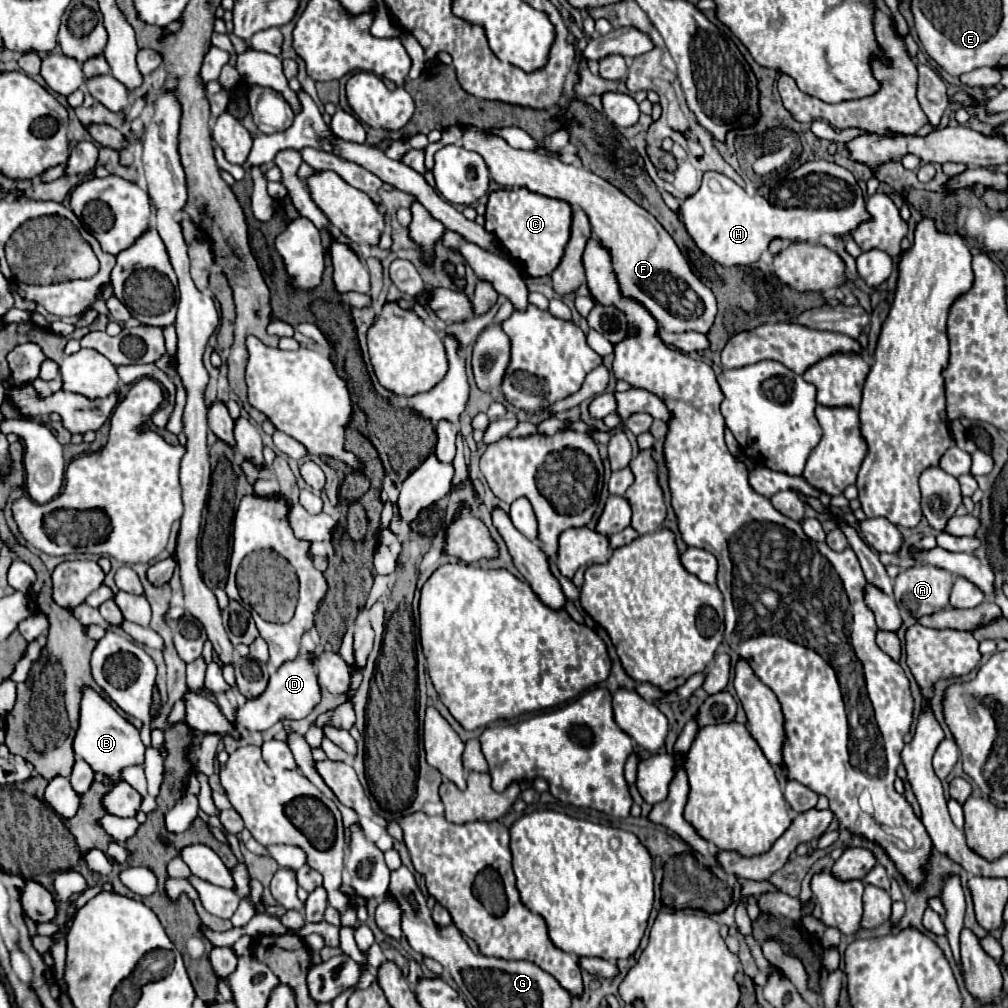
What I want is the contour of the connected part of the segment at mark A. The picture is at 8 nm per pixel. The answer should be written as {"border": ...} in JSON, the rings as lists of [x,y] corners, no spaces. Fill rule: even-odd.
{"border":[[[912,565],[898,573],[894,583],[894,599],[902,613],[910,613],[912,617],[918,619],[922,615],[930,615],[934,611],[944,609],[948,605],[950,589],[952,589],[952,575],[948,571],[934,565]]]}

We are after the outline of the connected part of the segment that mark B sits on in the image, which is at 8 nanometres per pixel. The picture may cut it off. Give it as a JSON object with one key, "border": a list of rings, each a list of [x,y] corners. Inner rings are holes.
{"border":[[[84,689],[82,693],[82,709],[80,709],[80,727],[74,737],[74,753],[82,757],[90,767],[100,775],[106,773],[112,777],[112,781],[120,779],[120,771],[130,765],[142,765],[144,763],[144,743],[140,732],[130,721],[126,721],[116,709],[100,697],[92,689]]]}

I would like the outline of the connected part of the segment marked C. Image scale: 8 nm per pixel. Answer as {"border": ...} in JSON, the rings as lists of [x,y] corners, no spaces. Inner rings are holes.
{"border":[[[500,189],[490,193],[486,207],[484,229],[500,241],[500,247],[514,261],[524,263],[522,277],[544,277],[550,275],[570,237],[572,209],[560,199],[548,199],[528,189]]]}

